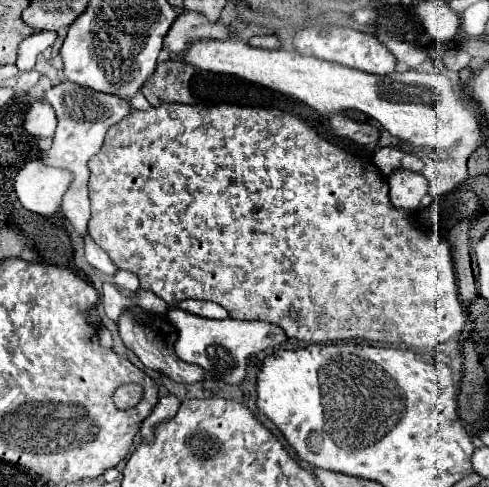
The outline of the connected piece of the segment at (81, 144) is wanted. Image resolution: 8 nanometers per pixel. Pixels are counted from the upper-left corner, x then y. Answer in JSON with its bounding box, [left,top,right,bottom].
[44,83,130,237]

